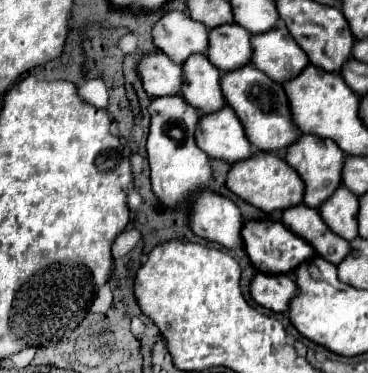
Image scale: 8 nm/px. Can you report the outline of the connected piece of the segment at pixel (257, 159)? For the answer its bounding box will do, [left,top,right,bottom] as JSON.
[226,152,304,214]

